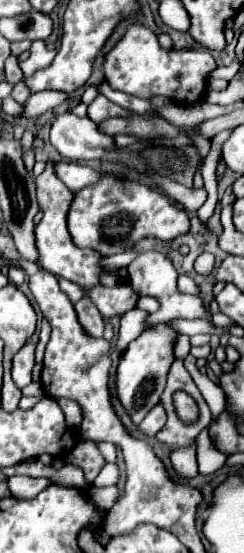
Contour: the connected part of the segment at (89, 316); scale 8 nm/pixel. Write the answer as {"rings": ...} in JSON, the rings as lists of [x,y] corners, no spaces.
{"rings":[[[82,297],[78,303],[74,303],[74,309],[78,313],[78,319],[80,319],[82,327],[90,335],[102,337],[102,319],[100,319],[100,313],[98,313],[96,305],[88,297]]]}

